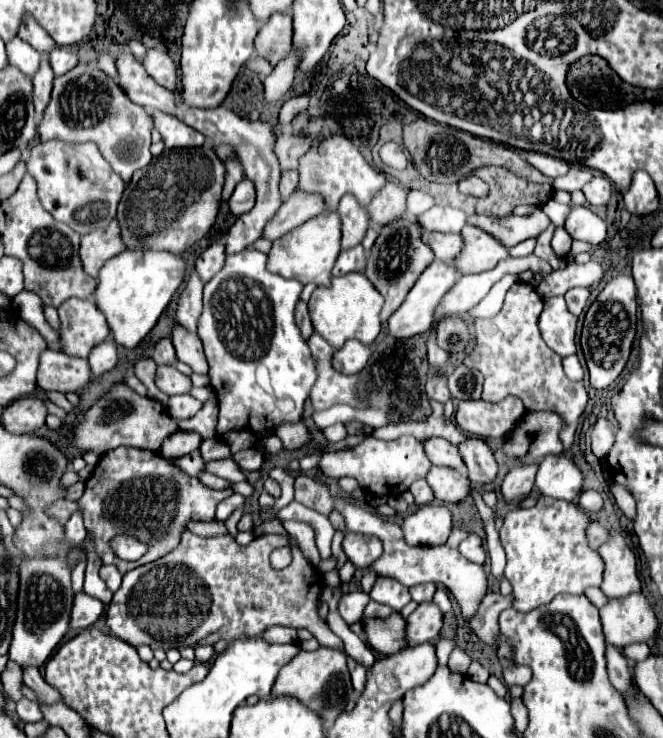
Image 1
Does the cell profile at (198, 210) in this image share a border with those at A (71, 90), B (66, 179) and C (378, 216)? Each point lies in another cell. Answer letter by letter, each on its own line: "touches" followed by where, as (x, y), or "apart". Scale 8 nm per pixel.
A: touches (137, 170)
B: touches (119, 201)
C: apart

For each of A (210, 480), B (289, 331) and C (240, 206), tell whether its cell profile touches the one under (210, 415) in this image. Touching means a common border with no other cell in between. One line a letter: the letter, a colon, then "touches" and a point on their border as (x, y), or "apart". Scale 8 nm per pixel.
A: apart
B: touches (217, 416)
C: apart

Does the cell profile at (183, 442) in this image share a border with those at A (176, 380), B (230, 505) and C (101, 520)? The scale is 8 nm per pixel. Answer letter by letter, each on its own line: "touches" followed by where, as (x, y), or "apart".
A: apart
B: apart
C: touches (163, 457)

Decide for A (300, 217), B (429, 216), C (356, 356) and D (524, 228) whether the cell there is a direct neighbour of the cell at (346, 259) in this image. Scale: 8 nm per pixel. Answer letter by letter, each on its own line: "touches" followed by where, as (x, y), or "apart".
A: apart
B: apart
C: apart
D: apart

